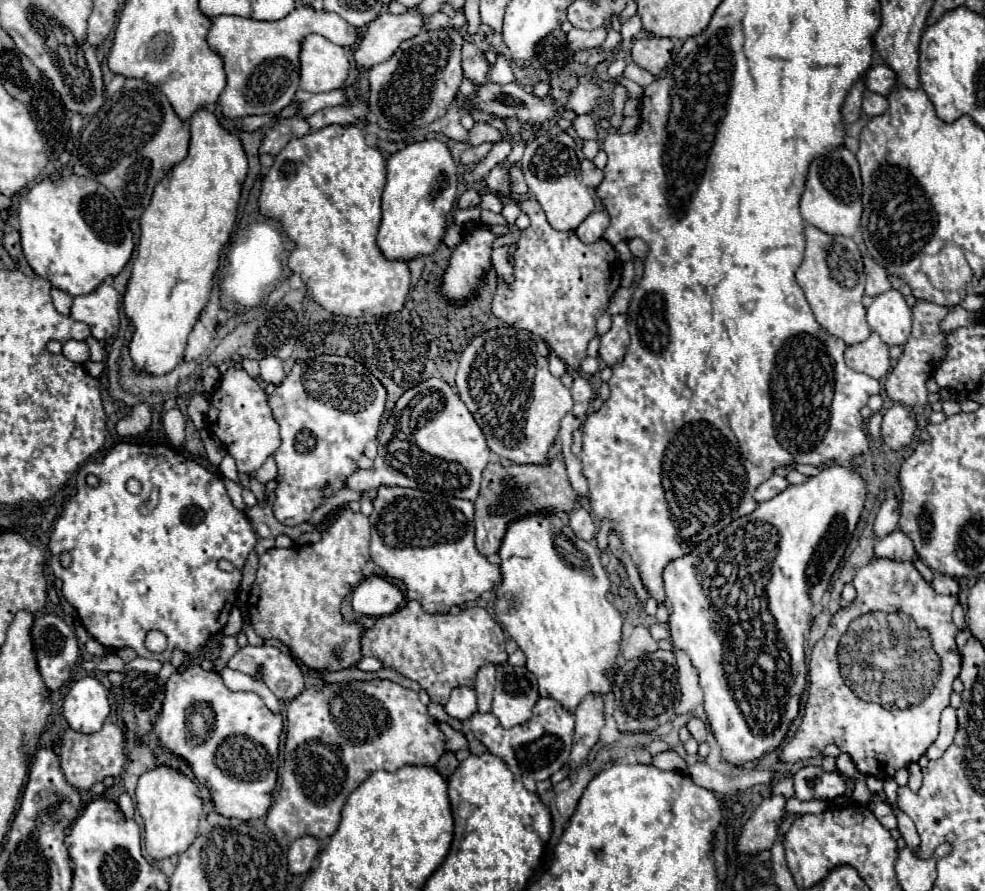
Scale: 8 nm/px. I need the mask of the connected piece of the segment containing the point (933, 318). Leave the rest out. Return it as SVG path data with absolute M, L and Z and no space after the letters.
M917 299L917 303L911 307L911 317L913 317L913 331L909 341L905 343L903 355L897 361L897 365L887 373L885 379L885 391L889 395L889 399L915 407L915 405L927 405L927 379L933 375L935 367L939 365L939 361L945 357L945 337L947 333L943 333L941 329L941 321L945 319L945 315L951 311L951 307L943 307L925 299Z

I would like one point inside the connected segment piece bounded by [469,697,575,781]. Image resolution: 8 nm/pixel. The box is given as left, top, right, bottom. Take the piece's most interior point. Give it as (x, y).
(551, 726)

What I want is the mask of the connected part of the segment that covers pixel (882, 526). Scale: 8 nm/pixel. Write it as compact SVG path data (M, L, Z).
M887 497L875 517L873 525L873 535L875 537L885 537L897 529L899 523L899 501L895 497Z

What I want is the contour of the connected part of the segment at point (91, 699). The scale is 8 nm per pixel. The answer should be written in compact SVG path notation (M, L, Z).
M95 677L79 679L63 701L63 717L79 733L95 733L103 727L111 711L105 687Z

